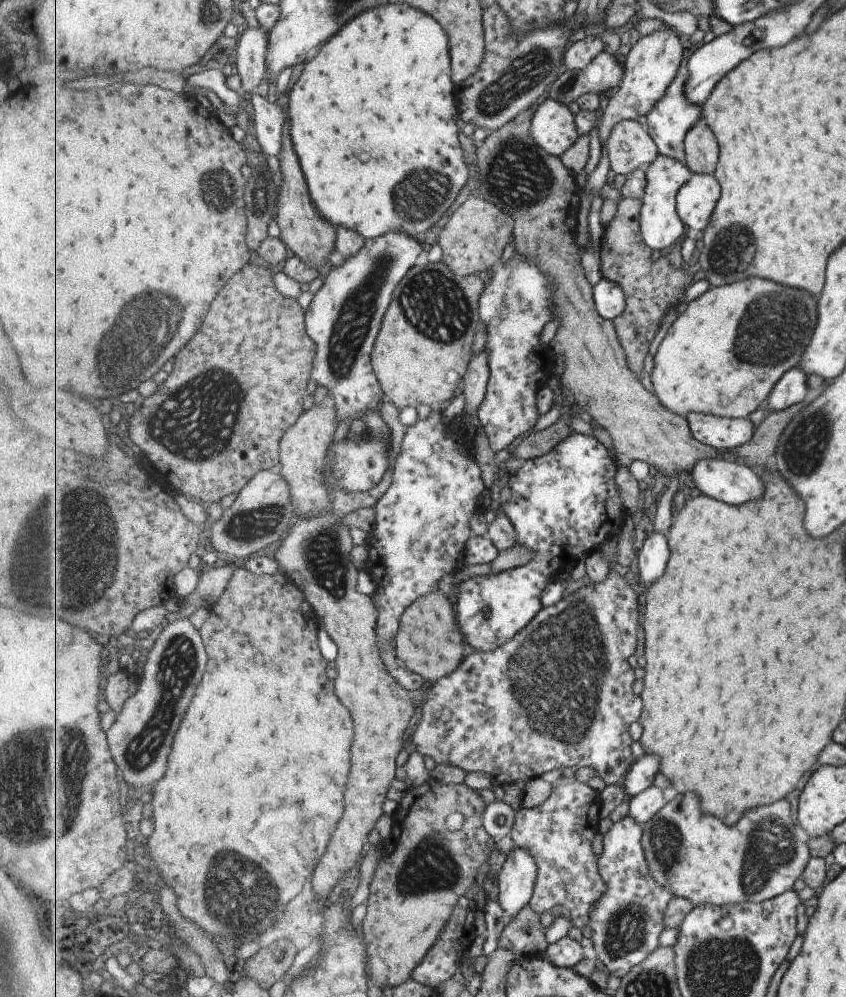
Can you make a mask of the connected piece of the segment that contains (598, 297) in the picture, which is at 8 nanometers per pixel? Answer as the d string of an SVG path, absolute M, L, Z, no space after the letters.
M602 279L593 290L593 302L602 318L615 321L624 314L627 299L623 288L611 280Z

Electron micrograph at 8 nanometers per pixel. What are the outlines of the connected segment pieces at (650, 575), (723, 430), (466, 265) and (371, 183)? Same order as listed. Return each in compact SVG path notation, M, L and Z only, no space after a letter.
M653 532L638 551L638 556L634 562L639 577L639 585L646 591L655 584L659 576L663 576L667 562L671 558L667 534L663 532Z
M691 414L688 424L693 436L705 445L732 451L753 440L755 424L750 418L719 417L709 414Z
M475 192L475 196L469 196L454 211L446 224L440 233L439 245L443 246L444 252L441 261L460 276L477 274L485 277L501 262L503 252L514 236L515 220L511 214L501 210L501 206L495 206L489 202L489 198L483 198Z
M385 3L375 6L373 10L365 10L365 14L359 14L353 22L349 22L349 26L341 30L341 34L335 34L335 38L321 46L321 52L307 62L305 70L289 94L291 140L293 148L301 158L305 176L309 178L309 196L325 220L329 220L336 228L345 226L349 230L357 230L366 240L384 237L391 230L399 230L409 236L423 236L455 204L459 192L465 188L467 180L470 180L470 171L469 161L465 159L464 148L460 142L463 136L457 124L457 114L460 113L457 112L455 104L455 83L451 80L451 72L452 54L448 32L432 15L406 4Z

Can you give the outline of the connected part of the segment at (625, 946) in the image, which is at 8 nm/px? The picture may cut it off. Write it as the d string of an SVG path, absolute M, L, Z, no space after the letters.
M628 815L604 834L604 849L598 860L608 892L597 902L587 931L605 972L619 979L660 947L661 934L667 929L665 912L669 902L676 898L669 888L653 878L645 858L643 839L644 826Z

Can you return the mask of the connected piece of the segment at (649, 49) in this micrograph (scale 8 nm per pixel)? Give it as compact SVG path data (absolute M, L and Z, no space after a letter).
M661 30L642 36L632 45L626 58L625 74L619 85L617 93L609 100L604 110L601 124L596 129L601 145L606 145L607 140L612 137L613 128L619 122L638 120L641 116L648 116L656 109L667 96L672 84L680 77L681 66L684 65L685 48L683 48L683 37L675 31Z

